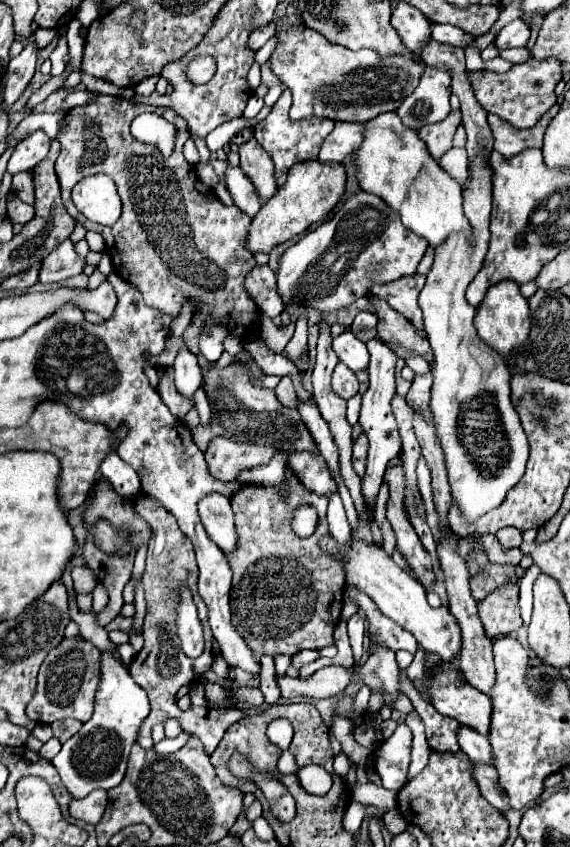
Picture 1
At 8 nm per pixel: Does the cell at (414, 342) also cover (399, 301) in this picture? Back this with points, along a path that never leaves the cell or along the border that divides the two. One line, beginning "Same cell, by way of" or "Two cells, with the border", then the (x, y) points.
Two cells, with the border (369, 298), (384, 300), (394, 311), (403, 315), (414, 327), (417, 327), (424, 333)

